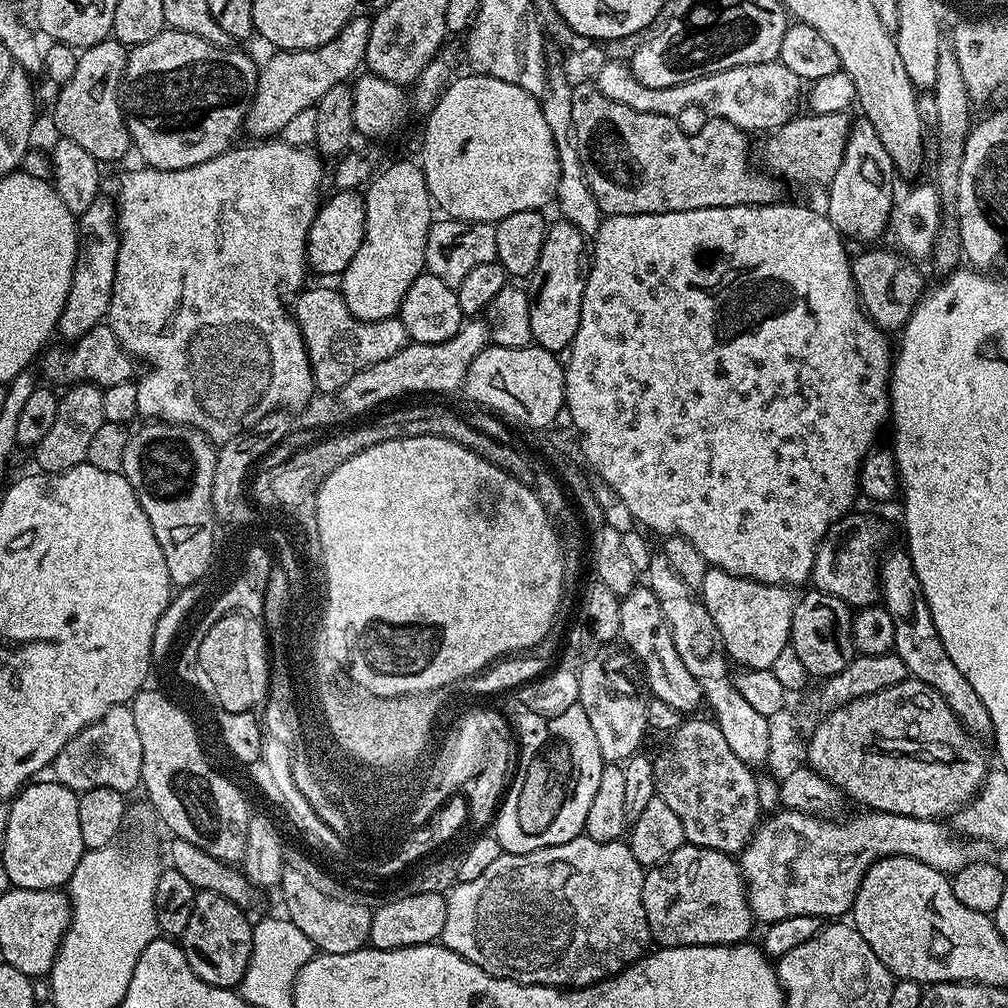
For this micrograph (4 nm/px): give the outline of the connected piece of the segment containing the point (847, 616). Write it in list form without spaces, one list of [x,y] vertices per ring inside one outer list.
[[[808,590],[804,597],[795,601],[792,610],[792,639],[790,647],[799,661],[805,666],[809,677],[827,678],[846,670],[858,653],[852,637],[852,618],[854,612],[846,602],[826,594]]]

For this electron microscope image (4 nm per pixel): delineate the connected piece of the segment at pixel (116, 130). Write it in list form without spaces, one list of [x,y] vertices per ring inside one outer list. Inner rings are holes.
[[[113,38],[83,49],[78,66],[65,84],[59,85],[52,120],[59,135],[70,142],[78,142],[95,160],[120,160],[132,148],[126,113],[120,103],[120,81],[128,61],[129,49]]]

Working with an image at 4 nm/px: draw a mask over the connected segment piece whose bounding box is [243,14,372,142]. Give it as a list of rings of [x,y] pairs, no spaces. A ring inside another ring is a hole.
[[[357,14],[349,20],[336,37],[317,48],[286,52],[273,51],[272,57],[259,69],[252,109],[244,119],[243,131],[249,132],[256,142],[264,142],[275,134],[283,133],[286,122],[293,120],[302,110],[315,108],[322,94],[334,86],[351,81],[365,67],[366,46],[370,42],[371,19]]]

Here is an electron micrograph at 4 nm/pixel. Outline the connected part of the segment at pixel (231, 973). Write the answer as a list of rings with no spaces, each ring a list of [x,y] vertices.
[[[203,890],[197,891],[193,898],[193,912],[182,935],[182,947],[186,962],[202,982],[219,988],[235,989],[246,974],[252,949],[251,919],[244,917],[245,909],[239,904]]]

